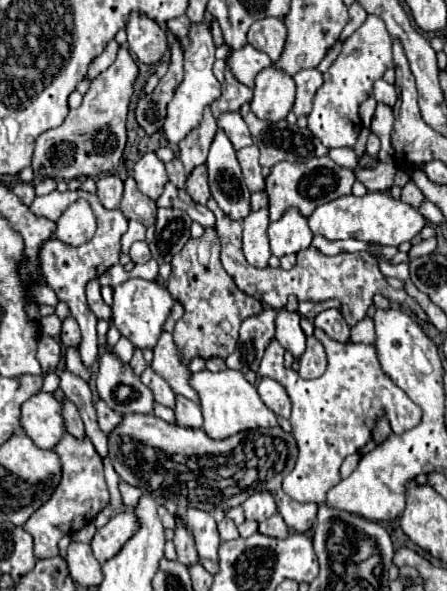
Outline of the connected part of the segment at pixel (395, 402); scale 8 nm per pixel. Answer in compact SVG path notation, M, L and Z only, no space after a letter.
M315 329L315 337L327 353L327 369L319 379L307 381L293 369L287 369L283 363L285 349L277 339L267 345L257 377L271 377L279 381L293 403L289 421L299 447L299 457L295 469L283 479L283 491L295 501L325 503L327 491L341 481L339 467L343 459L359 451L359 447L371 439L373 421L377 417L387 417L393 433L403 433L421 421L421 409L387 375L383 375L373 345L351 341L335 343L319 329Z

